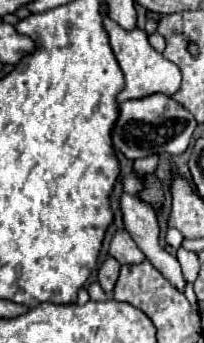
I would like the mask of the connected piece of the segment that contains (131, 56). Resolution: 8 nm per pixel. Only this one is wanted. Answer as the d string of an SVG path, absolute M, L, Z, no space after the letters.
M103 19L105 23L105 29L109 33L109 39L111 39L111 47L113 47L113 53L119 61L119 67L125 75L125 89L119 93L119 103L123 101L129 101L129 99L143 99L143 97L149 97L153 93L165 93L165 95L175 95L181 87L181 73L179 73L179 67L171 61L167 61L161 53L157 53L149 41L147 41L147 33L141 31L141 29L133 29L133 31L125 31L121 29L115 21L111 19Z

